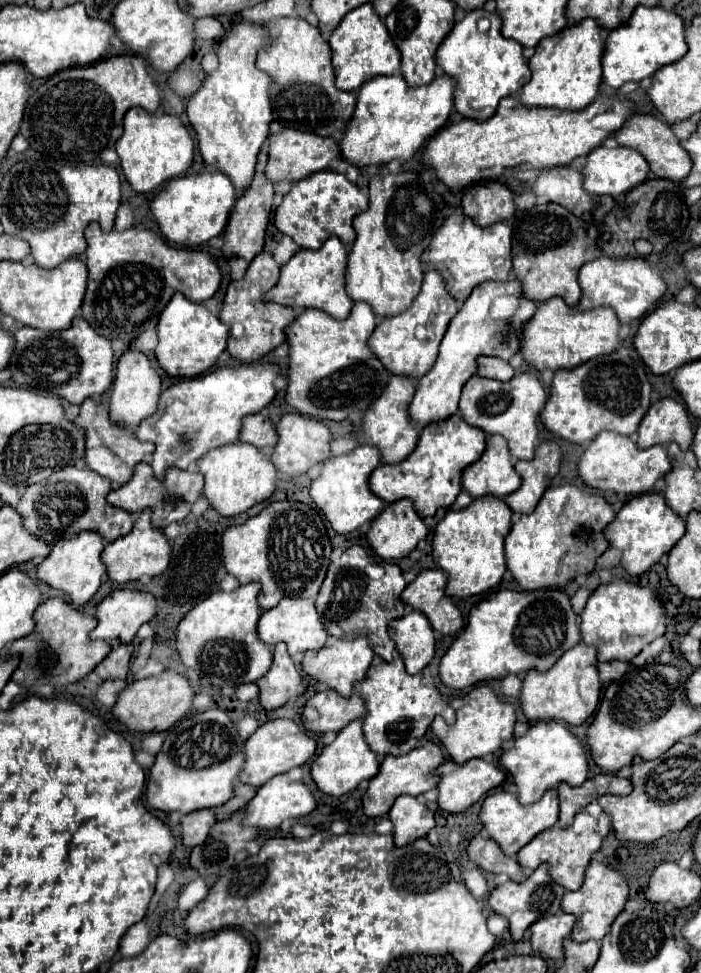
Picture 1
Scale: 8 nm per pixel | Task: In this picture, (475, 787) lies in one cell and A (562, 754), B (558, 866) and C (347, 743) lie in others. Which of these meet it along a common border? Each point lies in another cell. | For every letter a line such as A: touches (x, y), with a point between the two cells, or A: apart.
A: touches (501, 767)
B: apart
C: apart

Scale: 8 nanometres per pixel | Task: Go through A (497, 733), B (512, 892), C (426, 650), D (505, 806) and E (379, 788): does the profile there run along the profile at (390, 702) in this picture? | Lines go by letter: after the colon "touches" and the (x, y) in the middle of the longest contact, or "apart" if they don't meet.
A: touches (444, 719)
B: apart
C: touches (405, 668)
D: apart
E: touches (400, 755)

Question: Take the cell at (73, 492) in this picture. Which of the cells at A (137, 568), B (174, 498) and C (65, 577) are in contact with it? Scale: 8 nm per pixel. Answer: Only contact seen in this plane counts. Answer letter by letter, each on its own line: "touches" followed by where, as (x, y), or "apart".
A: touches (123, 535)
B: touches (115, 505)
C: touches (79, 533)

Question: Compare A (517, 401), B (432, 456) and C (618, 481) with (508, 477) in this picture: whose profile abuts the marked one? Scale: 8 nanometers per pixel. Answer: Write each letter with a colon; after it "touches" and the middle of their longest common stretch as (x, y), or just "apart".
A: touches (506, 444)
B: touches (472, 463)
C: apart

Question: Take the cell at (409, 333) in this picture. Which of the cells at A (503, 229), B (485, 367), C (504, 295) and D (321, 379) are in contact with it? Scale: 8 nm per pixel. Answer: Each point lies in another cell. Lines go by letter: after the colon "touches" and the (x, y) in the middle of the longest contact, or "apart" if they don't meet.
A: touches (444, 284)
B: apart
C: touches (439, 345)
D: touches (374, 353)

